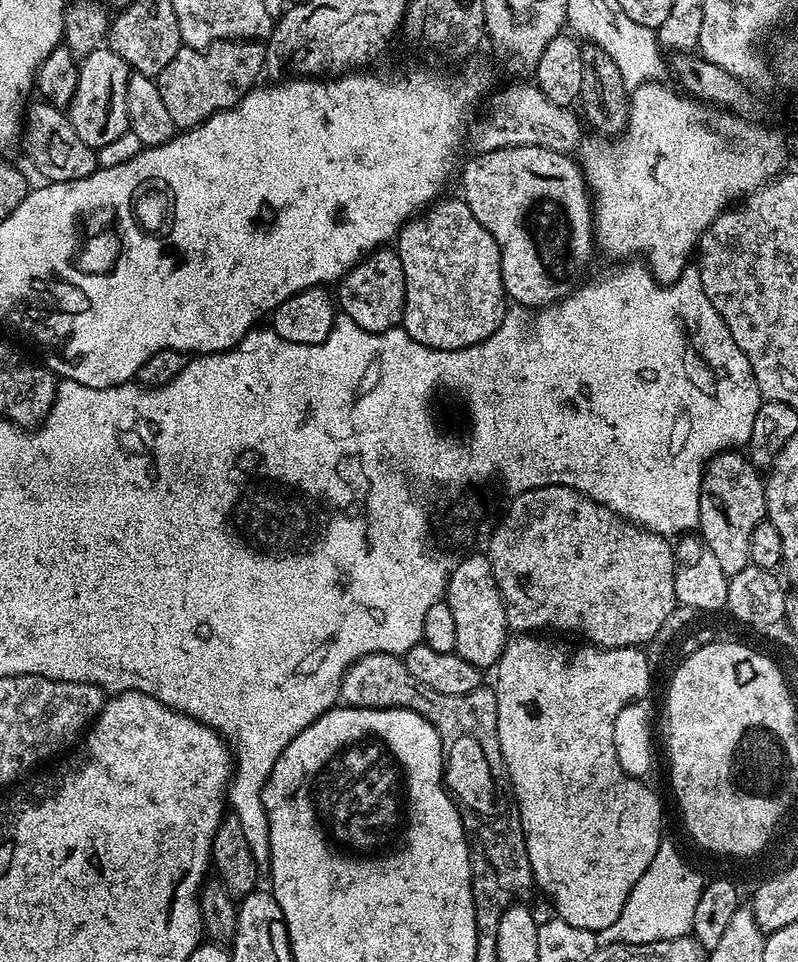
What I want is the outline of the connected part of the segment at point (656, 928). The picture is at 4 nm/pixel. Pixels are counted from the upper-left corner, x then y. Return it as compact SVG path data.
M668 838L661 839L658 854L654 854L654 862L650 862L646 874L638 878L634 890L627 898L626 906L622 906L622 914L618 914L618 922L614 922L614 926L606 926L606 930L598 934L599 943L649 944L689 935L701 887L699 874L691 872L684 865L683 858L676 853L675 846Z

